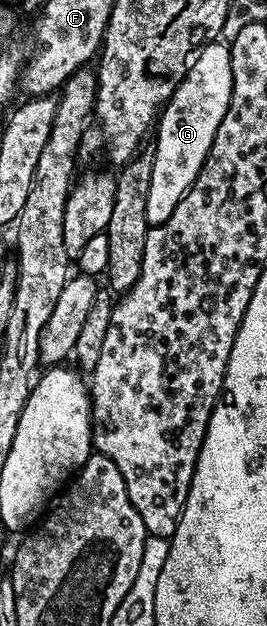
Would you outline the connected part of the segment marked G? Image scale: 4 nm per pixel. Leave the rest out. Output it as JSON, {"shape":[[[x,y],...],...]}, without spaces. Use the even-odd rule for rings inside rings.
{"shape":[[[224,40],[207,42],[205,46],[201,46],[191,59],[186,76],[178,84],[171,100],[165,104],[164,109],[158,115],[158,121],[154,127],[156,147],[151,151],[154,156],[154,172],[150,172],[150,193],[146,195],[146,220],[149,227],[170,220],[174,208],[178,208],[178,204],[186,196],[186,192],[195,184],[196,178],[200,175],[200,170],[208,158],[208,153],[212,151],[218,124],[222,124],[222,116],[226,116],[226,108],[230,104],[232,95],[231,51],[231,45]]]}

